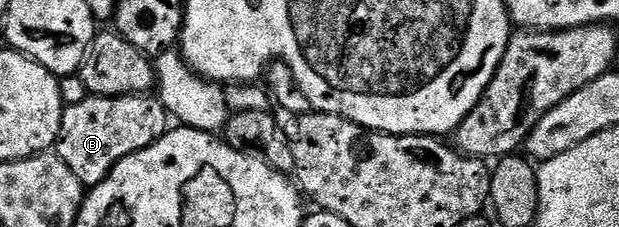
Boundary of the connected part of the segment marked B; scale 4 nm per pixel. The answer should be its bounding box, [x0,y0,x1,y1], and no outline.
[56,94,168,188]

